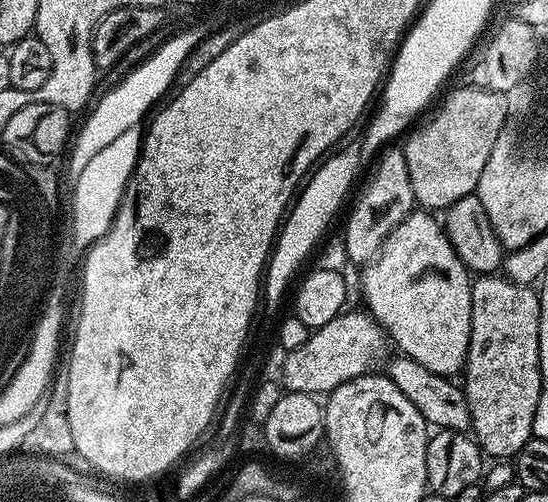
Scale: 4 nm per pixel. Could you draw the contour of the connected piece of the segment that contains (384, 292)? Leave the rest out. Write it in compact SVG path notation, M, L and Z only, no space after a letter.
M430 211L410 212L385 238L374 260L362 269L363 300L366 311L387 333L390 343L400 348L404 357L421 362L425 370L455 378L464 371L471 337L471 289L472 273L457 258L453 246L447 240L444 225L434 220Z

